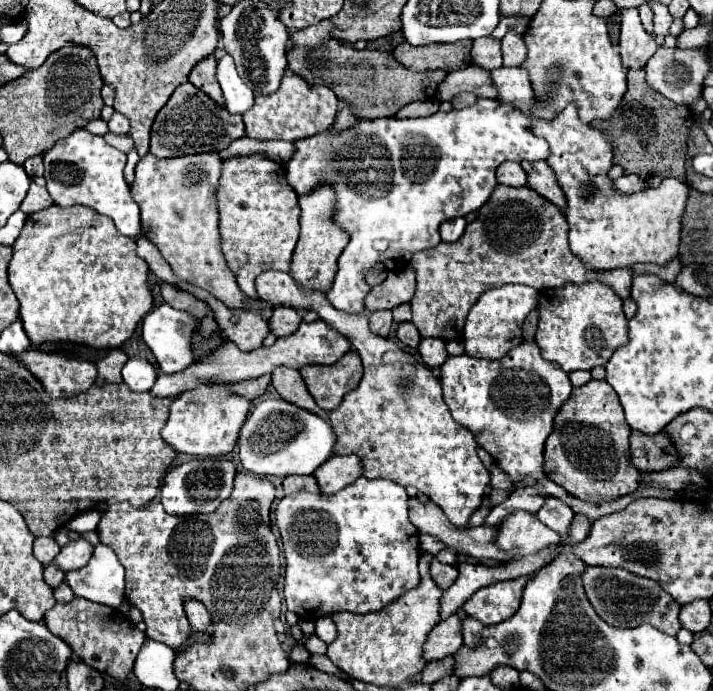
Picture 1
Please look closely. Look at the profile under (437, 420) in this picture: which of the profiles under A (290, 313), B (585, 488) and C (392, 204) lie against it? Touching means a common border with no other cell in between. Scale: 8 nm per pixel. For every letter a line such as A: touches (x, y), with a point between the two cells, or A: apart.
A: touches (289, 306)
B: apart
C: touches (342, 310)

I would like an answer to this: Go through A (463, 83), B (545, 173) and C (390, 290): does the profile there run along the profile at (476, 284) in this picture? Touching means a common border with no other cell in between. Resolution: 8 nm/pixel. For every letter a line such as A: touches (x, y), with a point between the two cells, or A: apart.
A: apart
B: touches (545, 198)
C: touches (415, 282)

